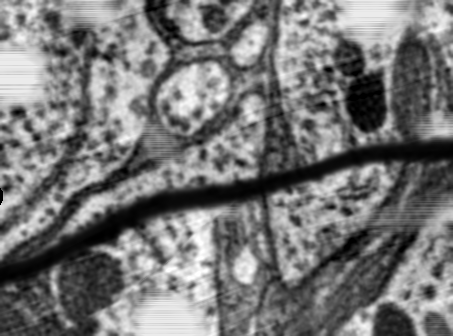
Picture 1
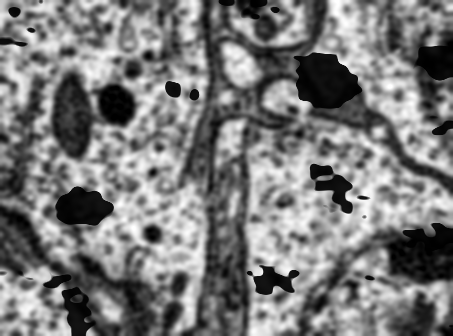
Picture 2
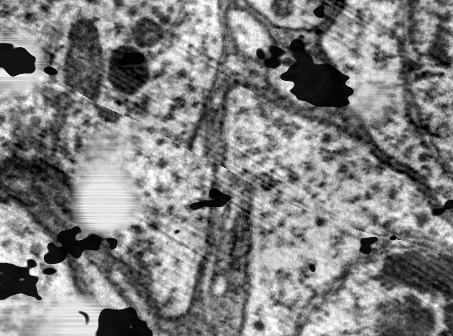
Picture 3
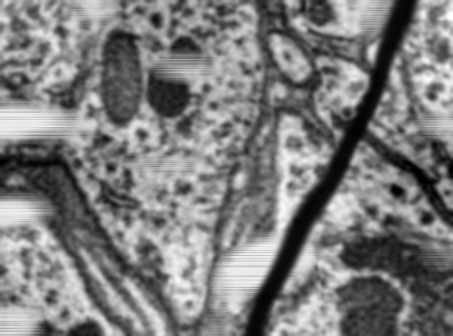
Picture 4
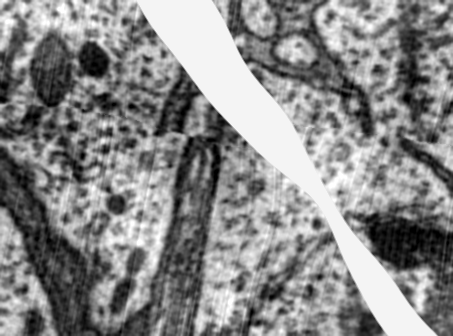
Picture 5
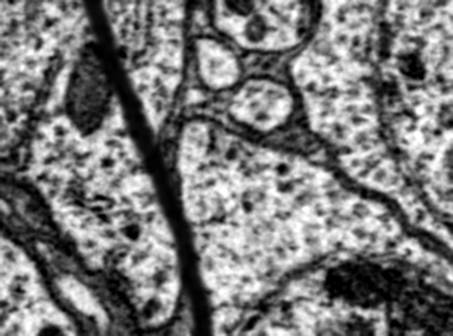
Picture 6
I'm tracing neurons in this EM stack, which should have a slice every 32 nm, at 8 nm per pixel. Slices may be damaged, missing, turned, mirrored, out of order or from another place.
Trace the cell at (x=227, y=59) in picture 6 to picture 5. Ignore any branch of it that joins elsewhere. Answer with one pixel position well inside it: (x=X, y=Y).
(x=257, y=14)

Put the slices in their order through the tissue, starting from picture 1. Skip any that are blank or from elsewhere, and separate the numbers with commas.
1, 4, 3, 6, 2, 5

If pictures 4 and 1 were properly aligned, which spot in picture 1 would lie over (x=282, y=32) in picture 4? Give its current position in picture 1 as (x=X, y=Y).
(x=253, y=22)

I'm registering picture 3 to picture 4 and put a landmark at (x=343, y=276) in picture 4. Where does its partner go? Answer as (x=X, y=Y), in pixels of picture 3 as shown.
(x=377, y=296)

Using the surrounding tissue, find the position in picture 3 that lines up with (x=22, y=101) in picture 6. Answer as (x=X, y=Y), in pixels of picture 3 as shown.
(x=50, y=93)

